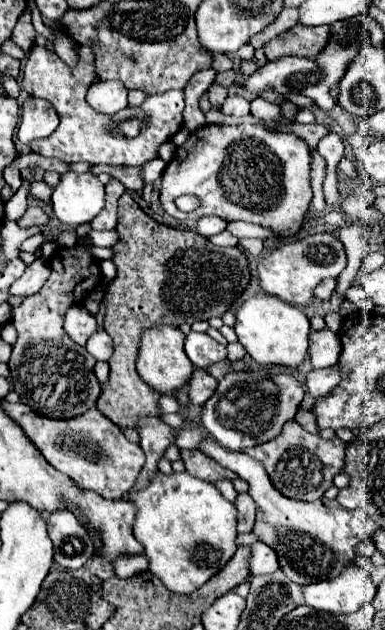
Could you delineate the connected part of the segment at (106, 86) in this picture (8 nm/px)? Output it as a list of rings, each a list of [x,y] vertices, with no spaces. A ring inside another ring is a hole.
[[[118,79],[98,81],[88,89],[86,99],[98,113],[114,115],[120,109],[128,107],[128,89]]]

